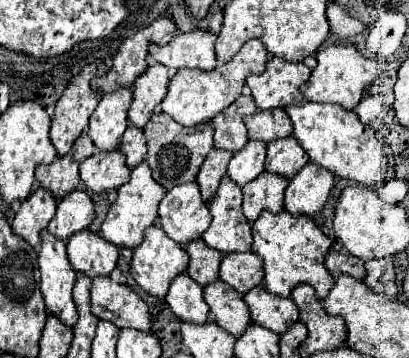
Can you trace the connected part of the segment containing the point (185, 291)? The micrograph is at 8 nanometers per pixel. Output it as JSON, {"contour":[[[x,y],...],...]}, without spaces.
{"contour":[[[188,273],[178,275],[166,295],[166,303],[180,321],[202,325],[208,321],[208,305],[202,297],[202,287]]]}

